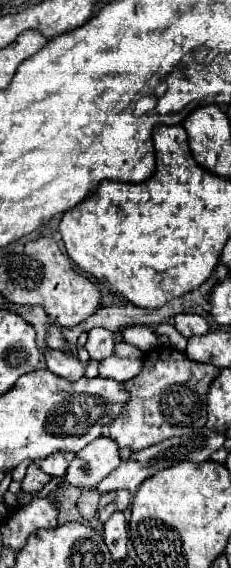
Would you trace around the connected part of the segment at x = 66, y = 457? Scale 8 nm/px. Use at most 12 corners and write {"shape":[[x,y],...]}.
{"shape":[[56,452],[40,462],[50,476],[64,476],[76,452]]}

